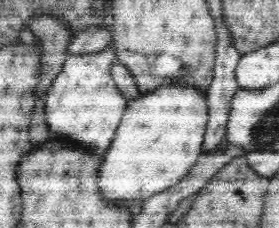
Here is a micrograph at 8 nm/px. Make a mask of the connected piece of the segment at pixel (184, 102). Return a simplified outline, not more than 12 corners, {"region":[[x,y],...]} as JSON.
{"region":[[195,87],[129,100],[103,154],[111,202],[145,202],[195,166],[209,120]]}

